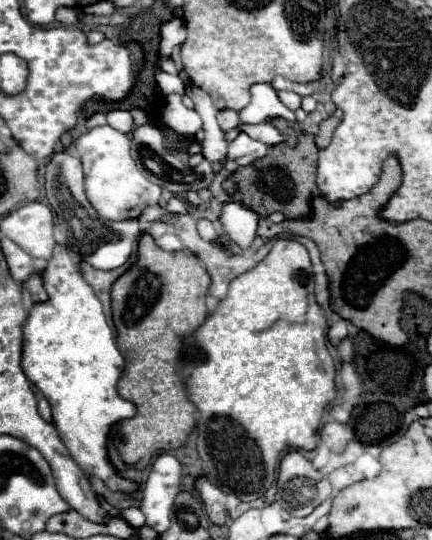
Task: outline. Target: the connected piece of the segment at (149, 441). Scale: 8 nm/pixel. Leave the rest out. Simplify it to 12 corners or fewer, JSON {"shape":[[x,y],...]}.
{"shape":[[148,233],[112,285],[138,413],[114,443],[128,465],[178,449],[196,405],[182,337],[206,319],[210,275]]}

